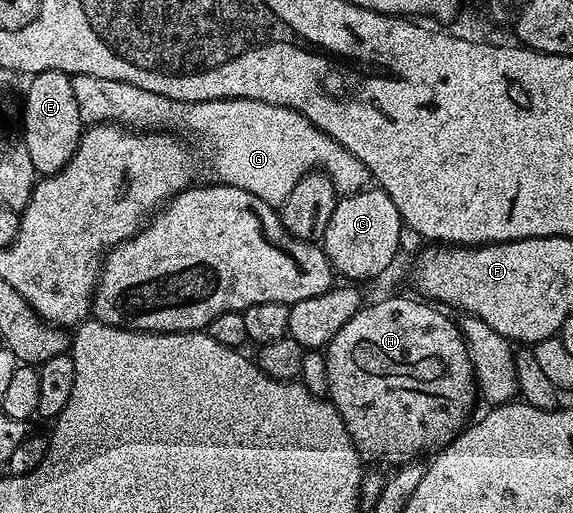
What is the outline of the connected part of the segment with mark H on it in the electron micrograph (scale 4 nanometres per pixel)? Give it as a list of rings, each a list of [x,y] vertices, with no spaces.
[[[389,296],[374,304],[366,303],[324,349],[328,399],[343,418],[362,461],[374,460],[377,466],[411,464],[424,452],[444,448],[466,427],[473,396],[475,400],[478,395],[473,363],[460,327],[454,321],[452,324],[440,307],[410,296]]]

